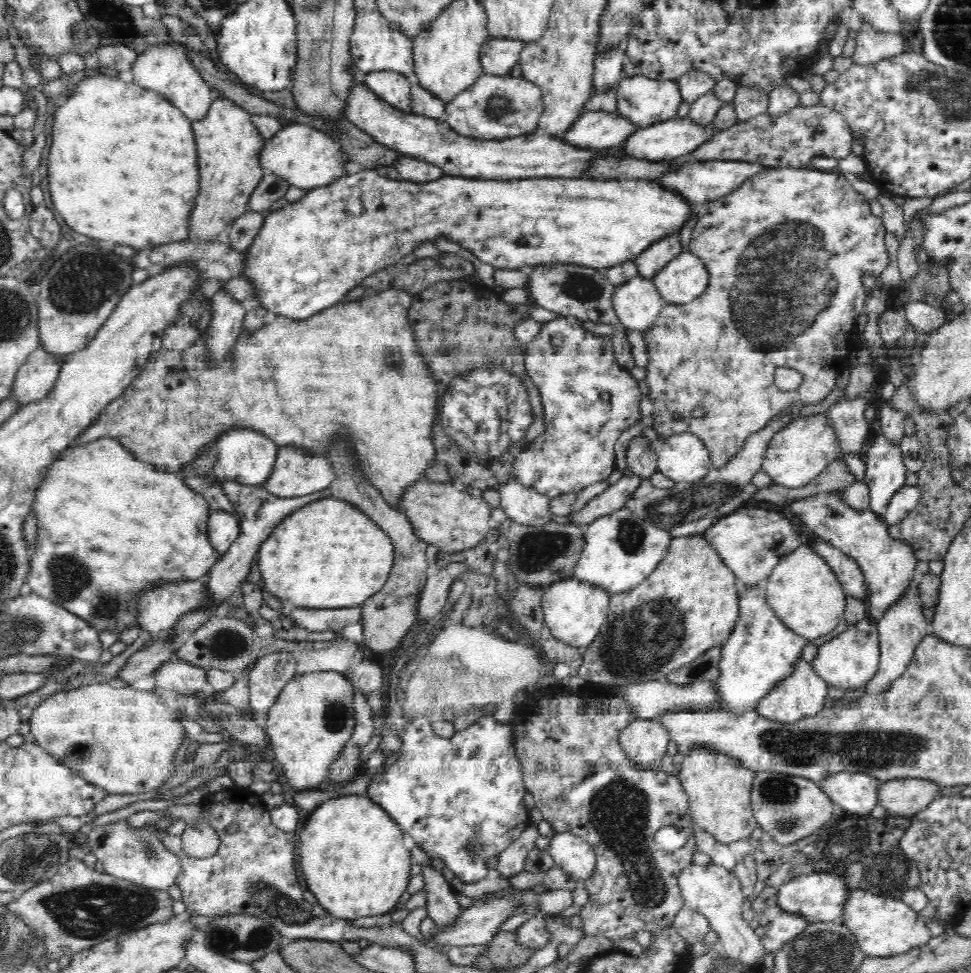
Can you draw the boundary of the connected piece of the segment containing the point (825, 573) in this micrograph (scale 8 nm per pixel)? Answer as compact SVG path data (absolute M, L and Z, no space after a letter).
M807 544L800 545L775 566L765 582L765 595L775 616L810 642L818 643L845 621L847 594L843 585L822 555Z

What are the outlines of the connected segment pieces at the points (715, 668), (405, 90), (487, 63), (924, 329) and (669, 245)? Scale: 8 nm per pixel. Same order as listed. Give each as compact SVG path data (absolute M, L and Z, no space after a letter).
M715 647L704 652L696 660L672 672L666 679L667 683L676 685L695 684L696 682L716 681L720 676L720 659L722 648Z
M393 70L367 73L363 83L375 92L375 95L395 105L402 111L411 108L411 88L407 77Z
M493 37L485 41L480 50L480 62L484 75L508 75L519 63L524 42Z
M909 300L901 311L914 330L926 336L946 322L945 308L926 304L924 301Z
M678 232L664 236L662 240L656 240L654 244L650 244L635 259L637 273L640 276L647 277L648 280L653 280L653 275L661 272L668 265L668 262L672 261L683 250Z

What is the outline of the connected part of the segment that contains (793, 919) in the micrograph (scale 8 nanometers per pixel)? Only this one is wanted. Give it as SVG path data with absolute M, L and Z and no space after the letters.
M780 910L777 916L766 926L766 933L761 937L768 953L776 954L782 946L792 941L794 936L804 932L809 922L799 914L790 914Z

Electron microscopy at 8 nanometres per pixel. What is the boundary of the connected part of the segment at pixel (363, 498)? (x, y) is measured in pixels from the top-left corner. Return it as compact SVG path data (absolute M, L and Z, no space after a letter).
M347 442L336 444L336 448L330 448L326 457L331 462L336 478L329 486L331 496L342 499L358 507L366 516L370 516L376 526L382 529L390 538L394 547L394 565L391 568L385 585L369 600L361 605L361 618L364 622L364 636L368 649L388 652L408 633L412 624L419 619L419 601L425 582L431 571L425 561L425 552L429 546L413 534L412 525L402 510L391 507L381 492L364 478L364 474L353 456Z

